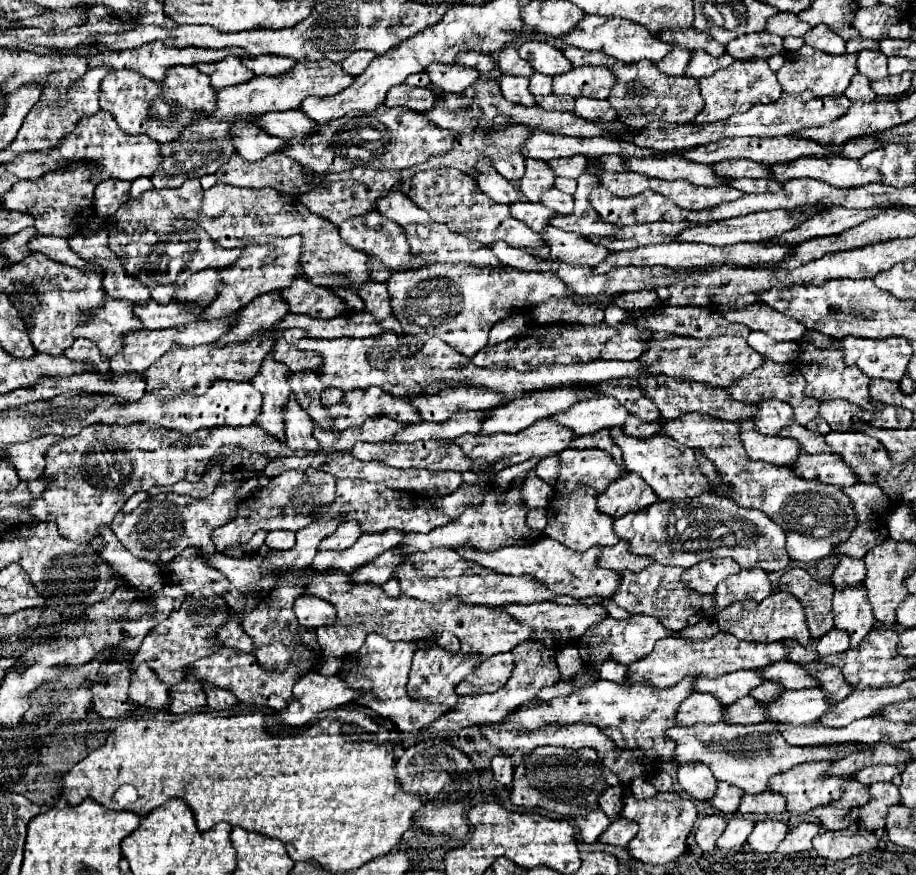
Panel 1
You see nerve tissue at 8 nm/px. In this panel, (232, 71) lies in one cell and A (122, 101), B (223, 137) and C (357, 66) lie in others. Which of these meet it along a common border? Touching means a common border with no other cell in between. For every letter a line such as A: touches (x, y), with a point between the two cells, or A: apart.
A: touches (208, 78)
B: apart
C: apart

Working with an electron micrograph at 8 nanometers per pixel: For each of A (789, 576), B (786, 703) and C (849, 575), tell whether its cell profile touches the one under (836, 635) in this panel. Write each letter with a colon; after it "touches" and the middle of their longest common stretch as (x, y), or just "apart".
A: touches (824, 633)
B: apart
C: apart

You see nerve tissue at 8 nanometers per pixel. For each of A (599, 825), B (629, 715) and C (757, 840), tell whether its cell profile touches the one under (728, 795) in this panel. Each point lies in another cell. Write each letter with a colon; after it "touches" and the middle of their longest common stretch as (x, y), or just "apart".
A: apart
B: apart
C: apart

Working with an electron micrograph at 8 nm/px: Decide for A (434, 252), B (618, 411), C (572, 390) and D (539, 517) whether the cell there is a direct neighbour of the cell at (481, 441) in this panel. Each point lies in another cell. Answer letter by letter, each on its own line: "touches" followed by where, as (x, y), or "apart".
A: apart
B: touches (565, 426)
C: touches (516, 432)
D: apart

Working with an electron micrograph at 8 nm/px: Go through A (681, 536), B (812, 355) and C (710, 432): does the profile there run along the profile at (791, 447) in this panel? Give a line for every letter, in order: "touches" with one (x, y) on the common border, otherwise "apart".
A: apart
B: apart
C: touches (757, 460)

